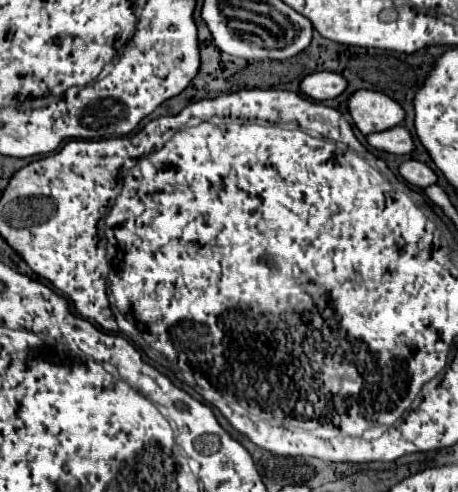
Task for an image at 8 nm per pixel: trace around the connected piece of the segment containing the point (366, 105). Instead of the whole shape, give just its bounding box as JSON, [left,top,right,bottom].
[348,90,404,134]

